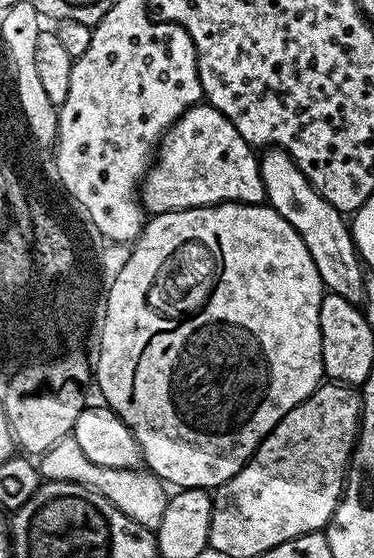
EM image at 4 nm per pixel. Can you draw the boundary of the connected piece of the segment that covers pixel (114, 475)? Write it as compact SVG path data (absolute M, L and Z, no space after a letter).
M73 435L62 437L49 451L38 458L39 476L43 481L68 481L97 490L117 511L121 511L133 523L155 531L161 523L161 515L165 515L165 507L169 496L164 482L154 473L137 469L118 469L117 467L101 467L101 463L93 463L93 459L85 456L85 451L77 447L77 439Z

